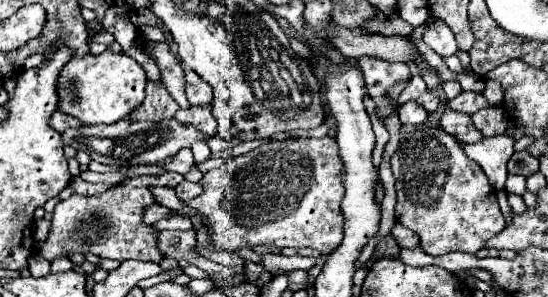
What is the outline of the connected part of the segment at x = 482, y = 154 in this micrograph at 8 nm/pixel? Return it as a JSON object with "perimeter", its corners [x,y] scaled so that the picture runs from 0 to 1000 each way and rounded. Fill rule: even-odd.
{"perimeter":[[[914,451],[900,465],[881,465],[881,478],[852,485],[845,492],[845,505],[859,539],[867,539],[881,566],[896,626],[912,643],[920,636],[927,593],[925,545],[940,512],[936,485],[940,465]]]}

